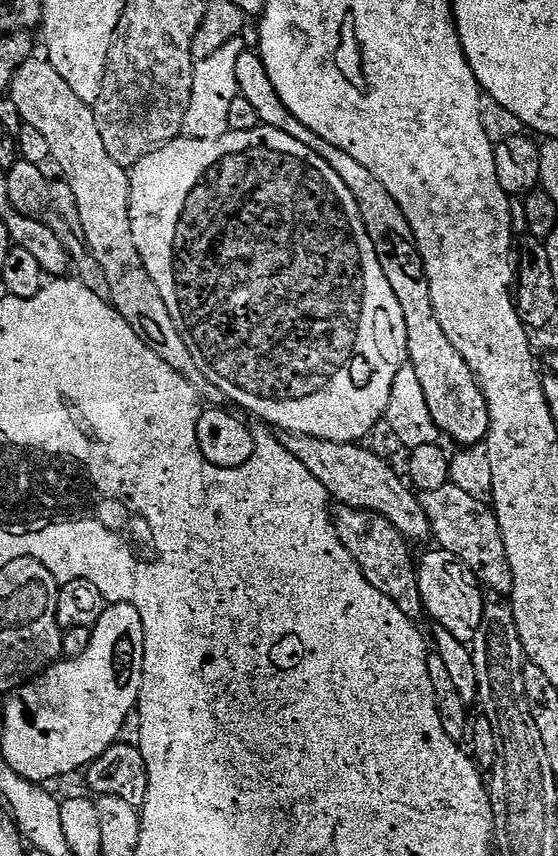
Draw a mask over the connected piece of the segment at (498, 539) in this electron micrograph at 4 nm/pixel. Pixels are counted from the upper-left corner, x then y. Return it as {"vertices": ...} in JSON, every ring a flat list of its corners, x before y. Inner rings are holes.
{"vertices":[[446,483,441,489,423,493,422,503,426,518,432,527,432,536,443,551,454,554,476,574,485,589,511,593,512,571,508,565,506,546,502,542,502,530,496,521,495,511,481,497,462,490,454,483]]}

